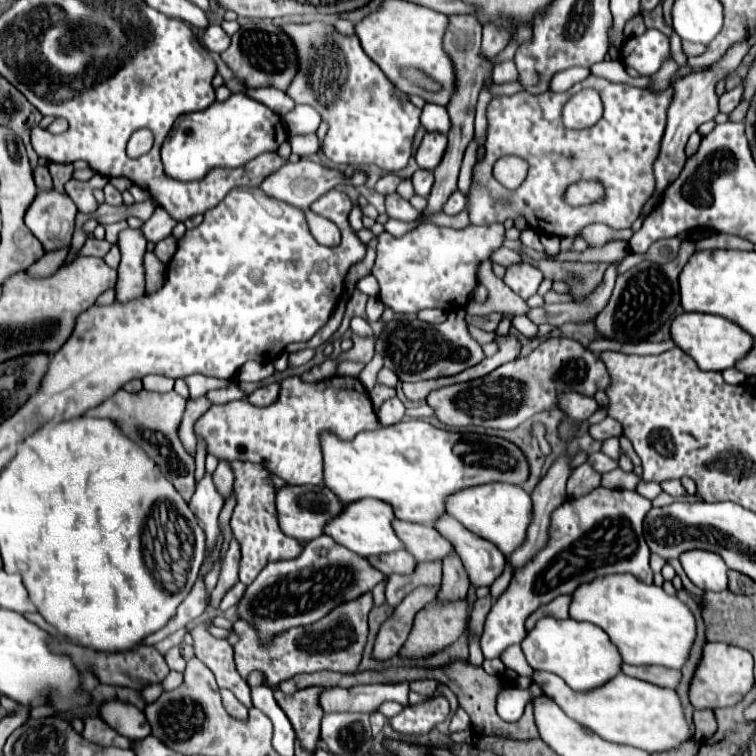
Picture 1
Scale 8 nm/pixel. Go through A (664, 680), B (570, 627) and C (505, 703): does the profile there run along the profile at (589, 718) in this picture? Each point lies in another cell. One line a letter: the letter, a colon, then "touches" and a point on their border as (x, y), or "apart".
A: touches (646, 681)
B: touches (571, 687)
C: touches (539, 686)

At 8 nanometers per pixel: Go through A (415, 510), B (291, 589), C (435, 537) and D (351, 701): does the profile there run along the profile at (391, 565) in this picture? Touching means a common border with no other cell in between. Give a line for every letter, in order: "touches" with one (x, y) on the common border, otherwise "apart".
A: apart
B: touches (376, 567)
C: touches (413, 556)
D: apart

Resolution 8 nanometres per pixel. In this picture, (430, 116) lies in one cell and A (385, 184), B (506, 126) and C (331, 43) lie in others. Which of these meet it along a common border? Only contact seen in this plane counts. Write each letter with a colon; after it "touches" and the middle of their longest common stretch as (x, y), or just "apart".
A: apart
B: apart
C: touches (419, 117)

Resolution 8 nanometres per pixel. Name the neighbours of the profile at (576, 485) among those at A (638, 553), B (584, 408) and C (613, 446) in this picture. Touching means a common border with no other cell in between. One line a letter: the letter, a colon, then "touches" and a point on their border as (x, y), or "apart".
A: touches (585, 494)
B: apart
C: apart

